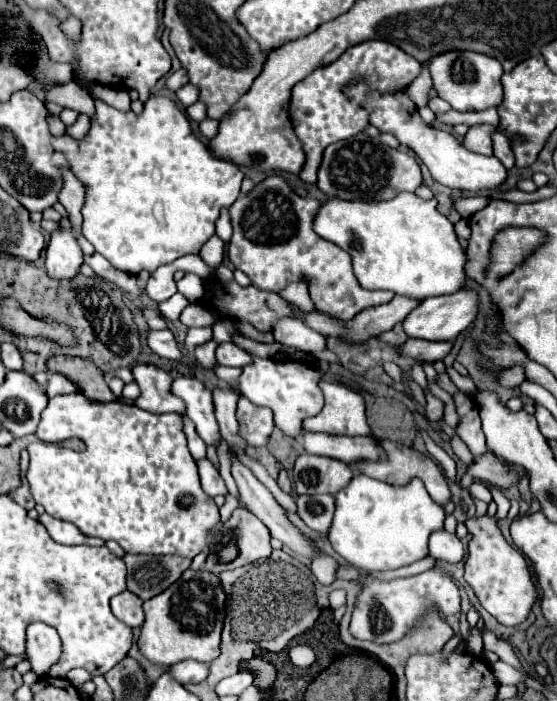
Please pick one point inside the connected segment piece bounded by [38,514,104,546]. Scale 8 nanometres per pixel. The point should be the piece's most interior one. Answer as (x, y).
(63, 532)

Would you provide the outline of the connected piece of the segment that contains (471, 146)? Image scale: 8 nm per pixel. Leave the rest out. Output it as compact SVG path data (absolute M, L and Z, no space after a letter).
M472 126L466 136L464 136L464 142L462 146L470 152L476 152L476 154L482 154L482 156L492 156L492 140L490 140L490 132L494 132L492 126Z

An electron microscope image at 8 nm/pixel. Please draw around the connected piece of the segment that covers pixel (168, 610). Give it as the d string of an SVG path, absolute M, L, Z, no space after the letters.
M186 570L164 594L144 602L146 620L140 628L138 650L156 666L170 668L180 660L212 662L220 654L220 632L224 624L224 592L216 574Z

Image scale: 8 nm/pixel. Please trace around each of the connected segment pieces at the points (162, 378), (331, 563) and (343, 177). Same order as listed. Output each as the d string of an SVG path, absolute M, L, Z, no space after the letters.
M140 364L132 368L134 380L140 386L140 396L136 398L136 406L162 414L162 412L176 412L180 416L186 416L184 402L172 394L172 382L174 378L152 366L152 364Z
M322 554L322 556L318 556L318 558L312 560L310 570L312 570L312 574L316 576L316 580L318 580L320 584L332 584L332 582L334 582L336 566L338 566L338 562L336 562L332 556Z
M356 134L348 140L330 144L324 150L318 186L330 198L382 202L392 200L398 192L416 192L416 188L422 186L422 172L418 162L410 154L384 146L378 138Z

